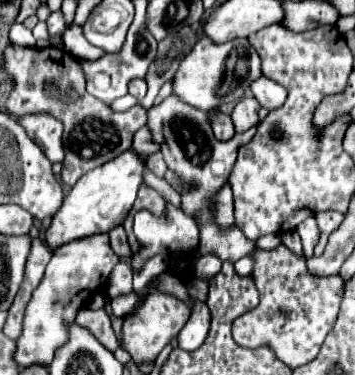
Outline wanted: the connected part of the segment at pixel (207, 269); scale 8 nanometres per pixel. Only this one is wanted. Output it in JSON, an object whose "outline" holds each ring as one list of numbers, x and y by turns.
{"outline":[[207,254,207,256,201,256,197,260,195,276,201,278,201,280,211,280,219,270,221,270,221,260,217,256,213,256,213,254]]}

